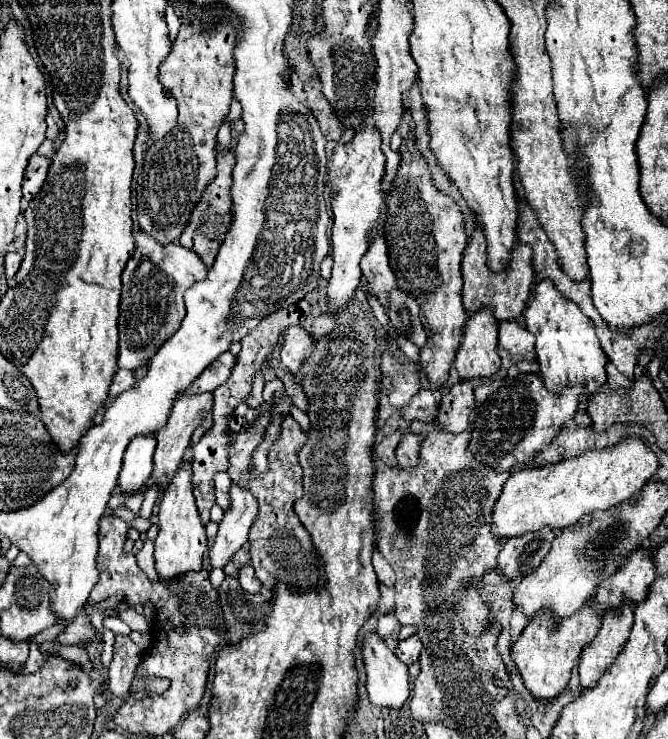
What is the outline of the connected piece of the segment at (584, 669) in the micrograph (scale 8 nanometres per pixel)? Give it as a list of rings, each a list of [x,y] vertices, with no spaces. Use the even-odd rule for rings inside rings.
[[[625,603],[621,611],[609,611],[603,617],[603,625],[579,663],[579,679],[583,689],[593,689],[603,673],[615,663],[633,627],[631,603]]]

